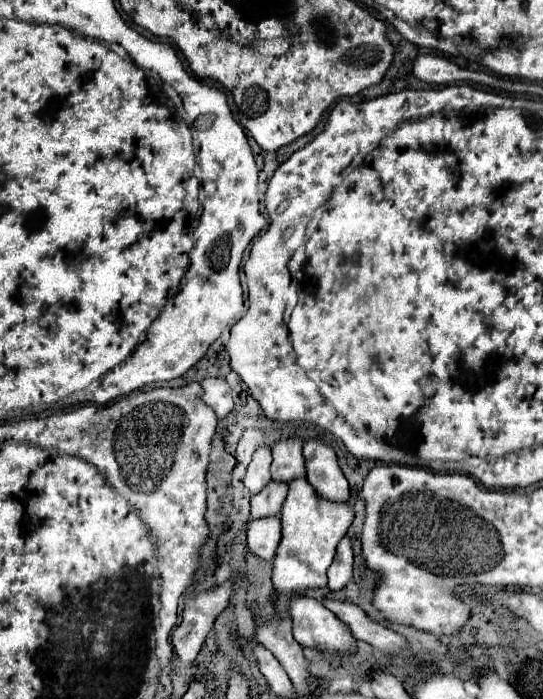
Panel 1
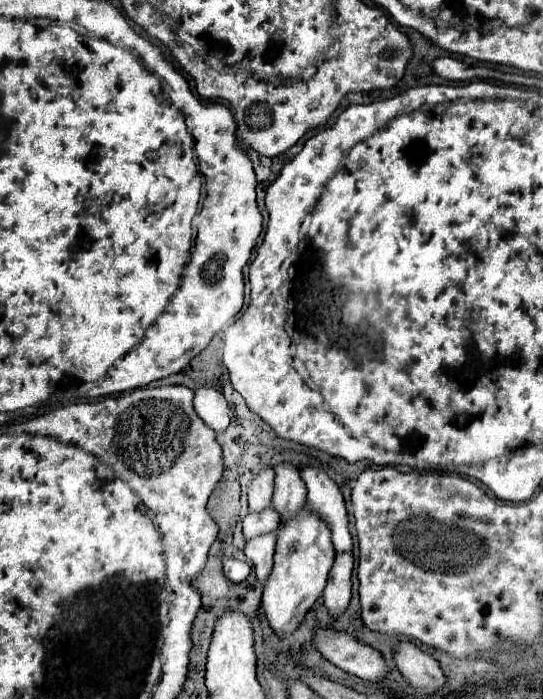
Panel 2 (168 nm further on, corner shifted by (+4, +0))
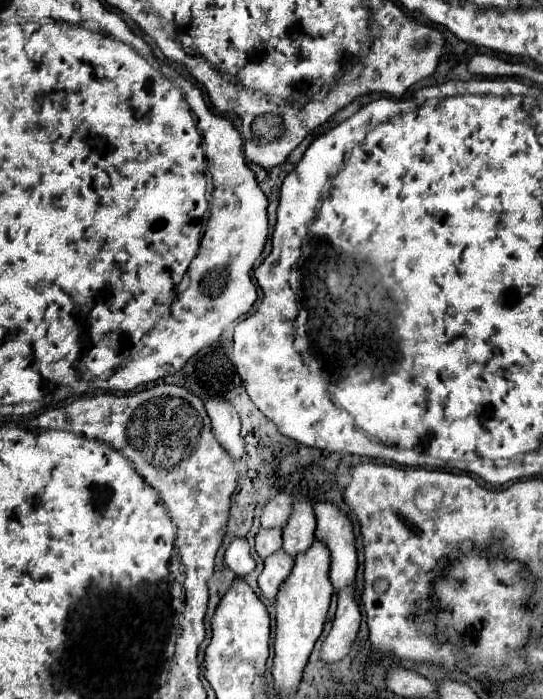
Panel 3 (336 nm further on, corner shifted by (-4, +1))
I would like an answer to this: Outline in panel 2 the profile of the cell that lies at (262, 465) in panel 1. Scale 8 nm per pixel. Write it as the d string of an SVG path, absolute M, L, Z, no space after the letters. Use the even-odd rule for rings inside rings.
M263 469L249 485L249 511L259 513L267 507L271 507L273 499L273 479L275 471L273 469Z

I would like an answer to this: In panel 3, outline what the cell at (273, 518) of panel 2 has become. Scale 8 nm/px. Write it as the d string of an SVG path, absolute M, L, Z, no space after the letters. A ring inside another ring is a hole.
M261 528L255 536L255 550L261 558L281 548L281 528Z

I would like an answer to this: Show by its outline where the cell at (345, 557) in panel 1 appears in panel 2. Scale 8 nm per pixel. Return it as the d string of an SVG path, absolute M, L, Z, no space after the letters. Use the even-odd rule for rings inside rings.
M341 553L335 557L335 563L329 573L327 587L323 591L323 603L329 609L331 617L341 617L351 601L351 571L353 571L353 555Z

